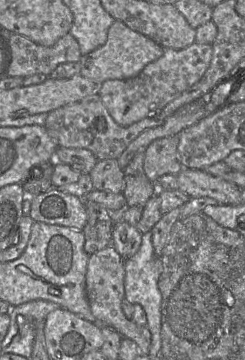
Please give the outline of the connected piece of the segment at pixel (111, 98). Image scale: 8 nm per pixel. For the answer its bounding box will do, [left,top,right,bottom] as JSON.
[98,42,212,126]

